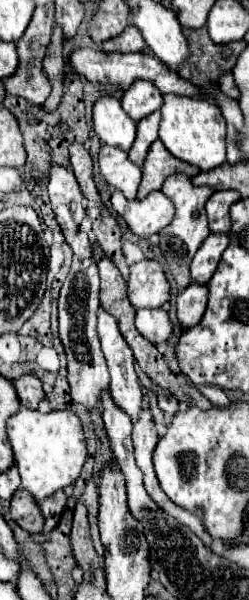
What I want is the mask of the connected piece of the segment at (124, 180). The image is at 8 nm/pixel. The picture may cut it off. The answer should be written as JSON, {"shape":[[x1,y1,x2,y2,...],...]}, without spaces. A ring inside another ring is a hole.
{"shape":[[103,146,99,152,99,168,111,188,121,190,127,200,135,200,141,182,141,168,135,166,123,150]]}

